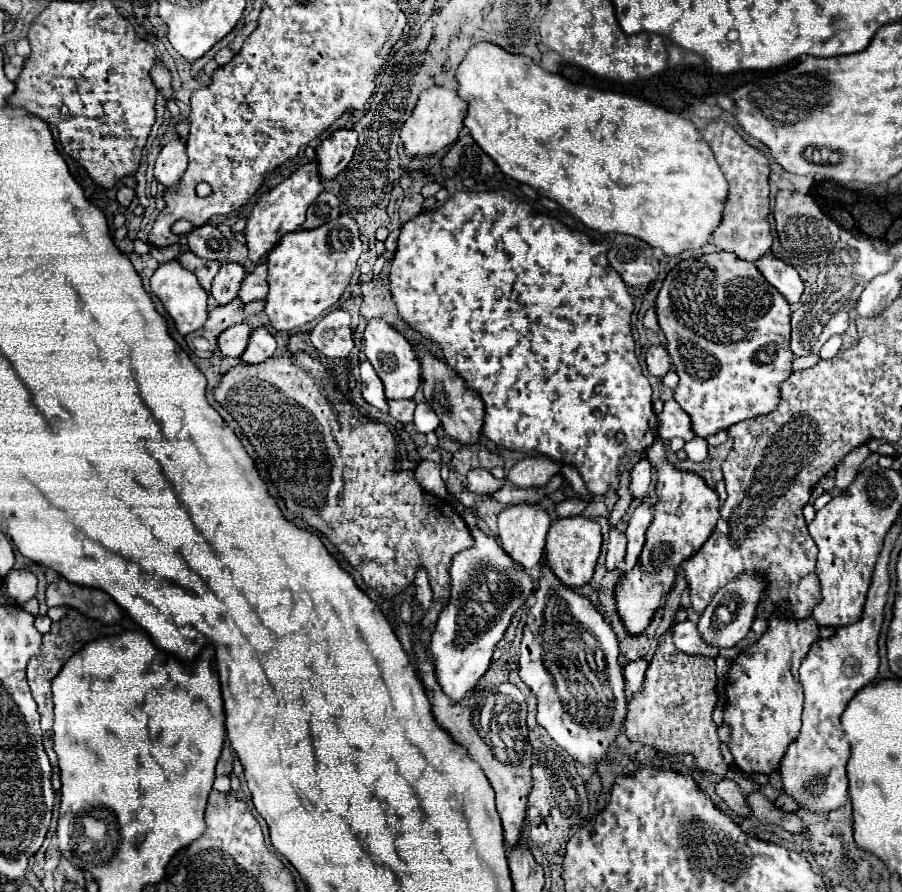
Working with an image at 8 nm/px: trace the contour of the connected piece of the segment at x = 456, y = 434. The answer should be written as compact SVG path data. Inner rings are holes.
M421 351L419 357L421 357L421 367L423 367L423 379L425 379L423 393L425 393L425 399L431 405L431 409L441 419L443 431L451 439L457 439L463 445L465 445L465 441L467 441L467 445L477 445L481 427L483 427L483 413L485 413L481 399L477 397L475 391L467 389L463 379L459 379L459 375L453 373L451 367L445 365L445 361L437 361L435 357L431 357L425 351Z

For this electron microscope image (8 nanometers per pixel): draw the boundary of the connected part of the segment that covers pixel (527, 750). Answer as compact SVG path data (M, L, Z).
M415 645L415 655L417 655L417 669L421 671L423 683L427 689L435 691L433 699L433 715L435 721L439 723L441 729L445 729L451 739L465 747L467 755L477 761L489 779L491 787L495 789L495 799L497 799L497 811L501 815L501 823L505 829L505 843L507 849L515 849L521 841L523 835L523 821L527 813L527 801L529 793L533 789L533 777L531 777L531 765L533 765L533 747L529 743L529 729L527 729L527 703L523 693L519 691L517 685L511 683L501 683L493 687L491 691L479 695L477 699L463 699L459 703L451 703L447 695L441 693L435 673L433 673L433 663L427 659L427 653L421 645Z

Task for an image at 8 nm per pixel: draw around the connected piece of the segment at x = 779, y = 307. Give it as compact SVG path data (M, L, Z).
M719 251L703 257L691 257L675 265L655 301L661 331L667 339L667 351L679 375L675 389L677 403L691 415L697 437L709 437L749 417L765 415L779 403L779 385L791 375L793 353L789 349L791 305L767 283L753 263L733 253Z

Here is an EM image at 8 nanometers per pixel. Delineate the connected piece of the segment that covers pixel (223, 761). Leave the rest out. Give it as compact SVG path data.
M225 747L217 763L217 775L231 775L231 773L233 773L233 751Z

